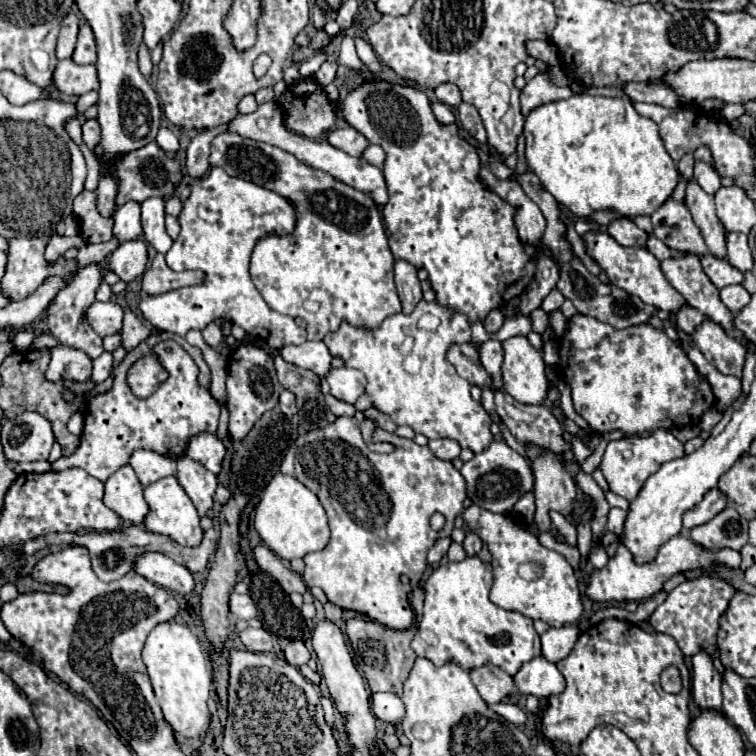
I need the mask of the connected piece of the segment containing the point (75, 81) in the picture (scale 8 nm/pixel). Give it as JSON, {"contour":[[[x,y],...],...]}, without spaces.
{"contour":[[[60,60],[54,70],[54,86],[68,96],[82,96],[98,88],[96,66],[80,66],[74,60]]]}

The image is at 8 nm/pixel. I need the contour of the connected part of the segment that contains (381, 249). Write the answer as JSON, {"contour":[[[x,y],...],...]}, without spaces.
{"contour":[[[234,132],[218,134],[212,140],[208,162],[210,166],[224,168],[224,172],[228,172],[230,176],[244,178],[248,182],[274,190],[296,206],[296,230],[288,236],[270,234],[258,240],[250,258],[250,276],[260,296],[274,312],[292,318],[300,316],[308,322],[308,340],[323,340],[328,332],[338,330],[342,320],[348,320],[354,326],[376,328],[386,316],[398,314],[402,310],[394,286],[394,256],[388,246],[380,210],[370,196],[346,186],[344,182],[332,178],[322,170],[314,170],[302,164],[278,146],[242,138]]]}

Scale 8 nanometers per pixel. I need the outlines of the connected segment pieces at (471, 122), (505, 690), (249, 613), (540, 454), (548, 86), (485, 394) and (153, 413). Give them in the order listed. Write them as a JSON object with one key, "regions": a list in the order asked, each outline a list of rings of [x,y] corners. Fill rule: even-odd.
{"regions":[[[[460,104],[458,106],[458,124],[460,128],[468,130],[478,142],[486,142],[486,130],[484,130],[484,124],[480,120],[480,114],[478,110],[472,106],[472,104]]],[[[490,664],[472,670],[470,678],[472,678],[476,690],[480,692],[480,696],[484,698],[484,702],[488,702],[488,704],[498,704],[498,702],[506,700],[514,690],[512,676],[508,676],[504,670],[490,666]]],[[[232,592],[232,596],[230,596],[230,612],[240,620],[250,620],[250,618],[256,618],[258,610],[256,610],[254,600],[248,594],[242,596],[242,594]]],[[[526,446],[528,456],[532,458],[534,470],[534,496],[536,509],[534,523],[540,533],[548,532],[551,528],[550,510],[556,510],[568,518],[572,512],[572,504],[576,502],[576,484],[562,460],[552,452],[540,450],[538,446]]],[[[548,70],[538,72],[520,92],[520,106],[522,106],[522,114],[528,116],[528,112],[540,104],[546,102],[554,102],[554,100],[562,100],[562,98],[570,98],[574,95],[570,86],[556,86],[552,84],[552,80],[548,80]]],[[[484,388],[482,390],[482,406],[488,414],[491,416],[493,422],[499,423],[501,421],[500,416],[496,413],[496,404],[494,404],[494,392]]],[[[174,340],[160,342],[154,348],[150,348],[146,342],[140,342],[112,370],[112,388],[88,400],[80,446],[76,448],[76,452],[72,452],[72,456],[60,456],[52,464],[52,470],[82,468],[94,478],[106,482],[118,468],[128,464],[134,450],[148,448],[172,460],[176,460],[176,456],[184,456],[188,440],[200,432],[214,434],[220,416],[218,402],[212,398],[208,388],[200,388],[200,384],[196,384],[196,376],[196,362]],[[148,352],[156,352],[162,358],[162,366],[168,370],[170,378],[156,390],[154,396],[150,396],[148,400],[140,400],[130,392],[124,378],[128,368]]]]}

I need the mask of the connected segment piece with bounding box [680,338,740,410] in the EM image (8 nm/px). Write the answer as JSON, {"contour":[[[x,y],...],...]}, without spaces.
{"contour":[[[686,338],[680,340],[684,352],[688,354],[688,358],[696,364],[698,372],[704,374],[716,394],[716,404],[720,410],[726,410],[732,406],[732,400],[736,400],[736,396],[740,396],[740,378],[738,376],[724,376],[722,372],[718,372],[716,366],[708,364],[708,360],[704,360],[702,352],[696,350],[694,346],[690,346],[690,342]]]}

